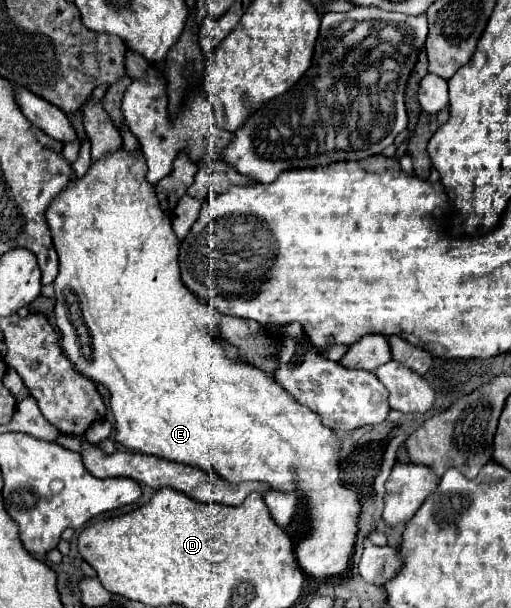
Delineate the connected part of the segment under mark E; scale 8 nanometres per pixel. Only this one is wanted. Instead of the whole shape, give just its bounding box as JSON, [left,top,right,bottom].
[47,150,361,578]

